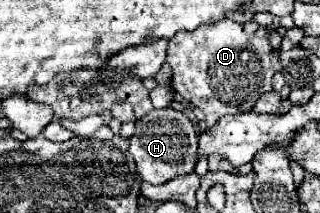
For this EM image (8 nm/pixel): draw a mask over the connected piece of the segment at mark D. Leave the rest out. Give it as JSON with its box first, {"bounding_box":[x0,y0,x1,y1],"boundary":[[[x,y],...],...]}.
{"bounding_box":[168,19,280,127],"boundary":[[[220,19],[208,25],[202,25],[194,31],[180,31],[174,39],[168,41],[168,59],[172,67],[172,89],[194,103],[202,113],[206,115],[206,123],[212,127],[220,117],[224,115],[238,115],[244,111],[250,111],[258,97],[268,93],[272,89],[272,75],[280,71],[278,55],[270,47],[268,31],[260,27],[258,23],[236,23],[232,19]]]}

